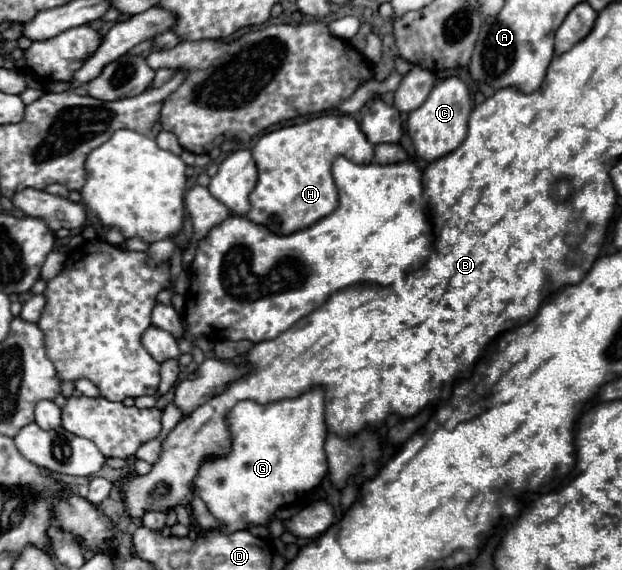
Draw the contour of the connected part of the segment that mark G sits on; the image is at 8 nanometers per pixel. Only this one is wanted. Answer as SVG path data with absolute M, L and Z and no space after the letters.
M314 386L296 398L258 404L254 400L242 400L226 412L226 426L230 430L230 452L226 456L212 456L202 462L194 486L200 498L216 520L224 524L222 532L234 532L246 528L246 524L266 524L274 512L288 502L296 500L296 492L310 492L326 476L326 420L324 420L324 388Z

